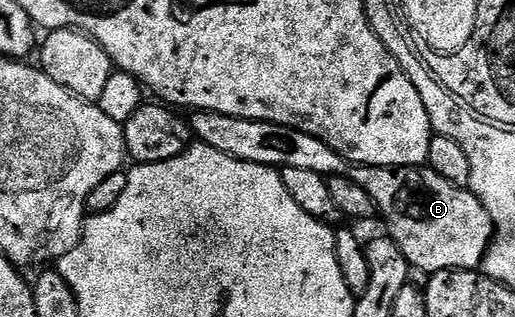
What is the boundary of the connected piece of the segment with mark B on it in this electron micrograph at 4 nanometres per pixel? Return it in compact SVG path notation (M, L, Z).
M208 110L194 111L189 121L192 135L202 145L217 148L217 152L225 152L225 156L233 156L233 160L276 168L302 168L324 176L345 175L349 180L353 180L353 184L361 184L361 188L365 188L365 192L373 196L373 204L378 217L380 219L383 217L383 222L387 225L386 233L395 241L397 248L401 248L407 265L415 270L424 270L430 276L438 270L474 270L482 267L483 257L493 241L493 227L489 212L470 189L449 184L449 180L442 178L436 170L423 166L349 165L346 158L333 152L329 144L317 140L317 136L309 136L309 132L301 132L297 128L289 128L272 122L234 118Z

